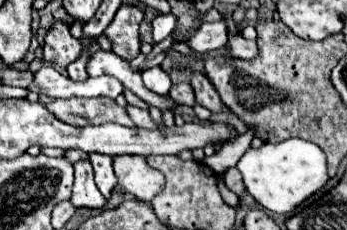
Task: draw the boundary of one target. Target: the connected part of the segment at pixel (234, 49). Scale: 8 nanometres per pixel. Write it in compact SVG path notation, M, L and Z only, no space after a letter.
M229 33L225 47L227 47L227 57L231 59L253 59L259 53L255 41L249 41L243 35L235 35L235 33Z

